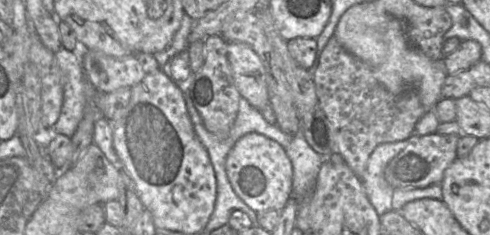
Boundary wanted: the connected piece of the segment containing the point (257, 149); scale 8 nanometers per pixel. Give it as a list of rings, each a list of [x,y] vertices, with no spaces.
[[[248,133],[234,144],[226,158],[226,172],[235,193],[256,212],[281,211],[292,196],[293,167],[284,148],[259,133]]]

